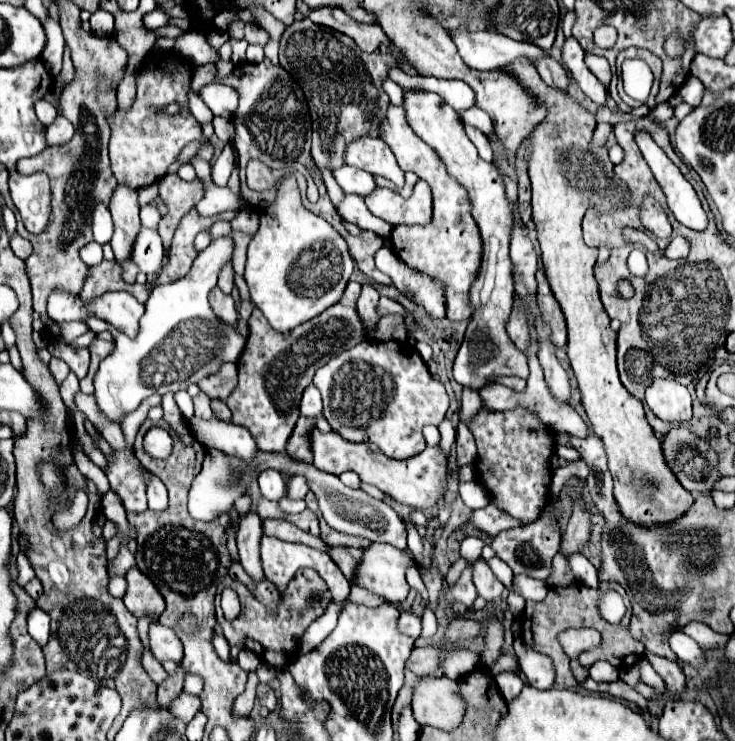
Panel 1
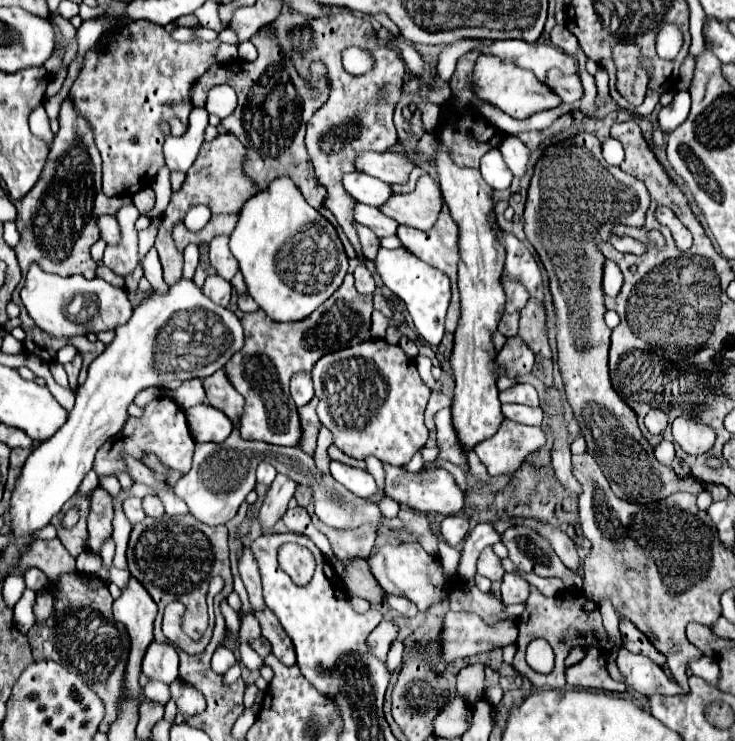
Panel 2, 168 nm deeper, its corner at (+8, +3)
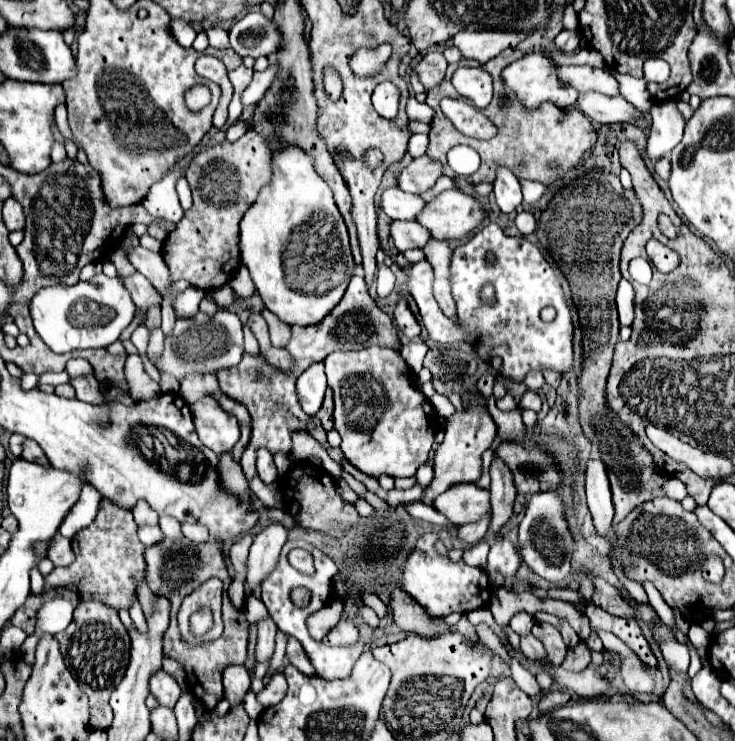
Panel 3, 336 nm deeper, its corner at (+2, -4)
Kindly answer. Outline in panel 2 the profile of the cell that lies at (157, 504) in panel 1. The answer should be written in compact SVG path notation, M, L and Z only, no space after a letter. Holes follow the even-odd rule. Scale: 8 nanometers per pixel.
M157 496L143 498L143 510L145 510L147 516L153 516L153 518L161 518L165 514L163 504L161 504L161 500Z

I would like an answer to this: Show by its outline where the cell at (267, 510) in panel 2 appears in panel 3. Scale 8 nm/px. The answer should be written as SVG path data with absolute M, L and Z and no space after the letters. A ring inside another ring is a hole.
M273 523L265 531L261 531L249 551L249 571L247 571L247 583L245 593L251 595L253 587L263 581L265 575L269 575L279 559L281 547L287 541L287 531L283 525Z

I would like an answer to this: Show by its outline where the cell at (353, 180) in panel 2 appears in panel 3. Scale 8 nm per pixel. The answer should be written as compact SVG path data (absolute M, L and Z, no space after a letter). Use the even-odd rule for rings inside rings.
M387 187L379 199L379 209L387 217L401 219L401 221L413 221L423 207L425 201L421 197L405 193L399 187Z

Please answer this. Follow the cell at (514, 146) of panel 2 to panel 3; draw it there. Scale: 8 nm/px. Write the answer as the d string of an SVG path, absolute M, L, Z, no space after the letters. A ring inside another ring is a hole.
M521 179L521 187L523 187L523 201L527 205L533 205L541 199L545 187L543 183L537 183L537 181L527 181L527 179Z

